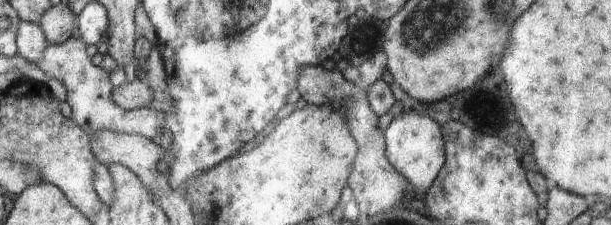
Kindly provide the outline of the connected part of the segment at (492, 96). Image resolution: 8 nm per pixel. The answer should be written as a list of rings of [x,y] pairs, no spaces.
[[[500,69],[488,73],[490,79],[480,79],[471,89],[464,92],[458,92],[444,100],[438,102],[418,102],[413,105],[411,112],[432,119],[438,126],[444,127],[450,119],[455,121],[464,121],[464,125],[472,127],[473,131],[480,133],[488,133],[494,135],[494,131],[500,131],[498,137],[503,138],[514,146],[517,159],[521,161],[522,167],[530,170],[532,166],[536,166],[533,157],[532,141],[526,135],[522,125],[518,123],[516,115],[514,115],[514,107],[511,100],[506,95],[506,85],[504,79],[500,75]]]

